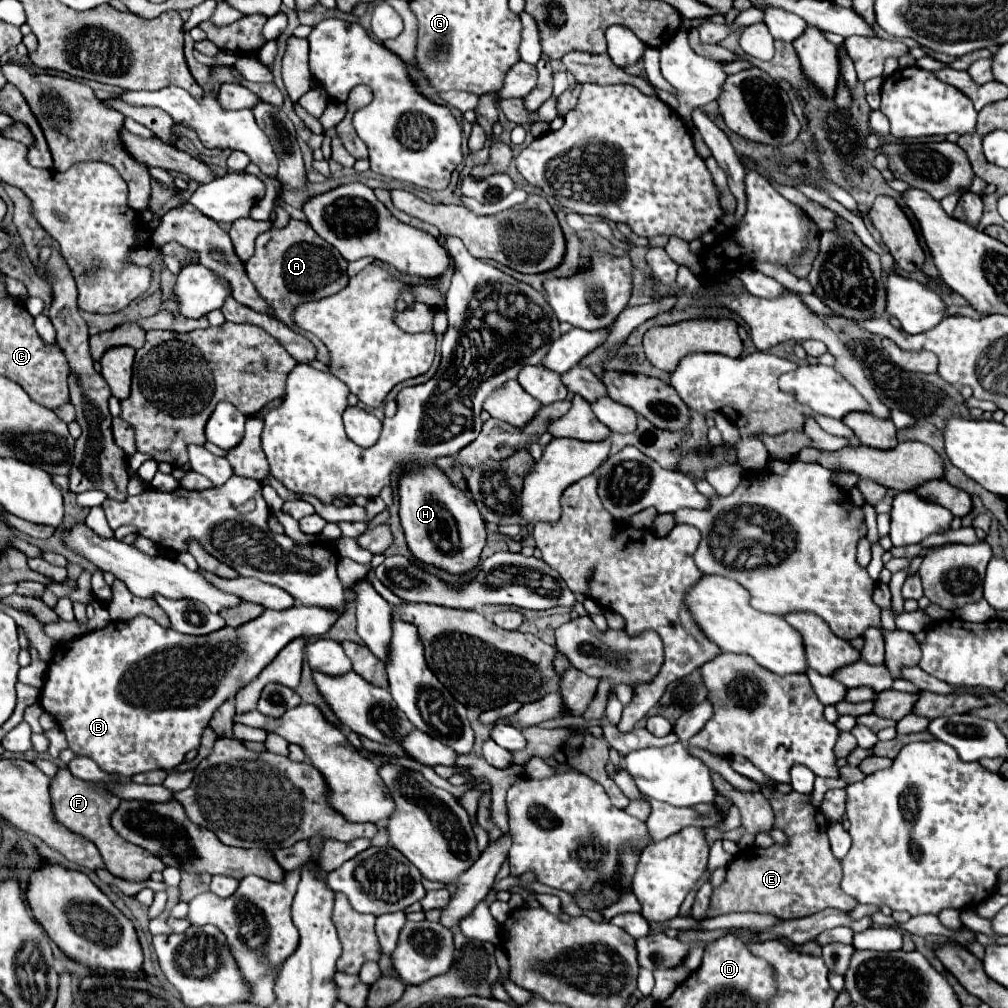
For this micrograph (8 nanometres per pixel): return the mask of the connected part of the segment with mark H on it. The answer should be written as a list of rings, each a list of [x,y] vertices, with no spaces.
[[[417,467],[399,477],[399,517],[411,553],[447,573],[467,573],[479,563],[487,529],[473,499],[469,499],[447,475],[435,467]]]

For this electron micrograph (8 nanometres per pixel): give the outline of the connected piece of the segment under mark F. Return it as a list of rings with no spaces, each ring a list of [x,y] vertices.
[[[59,769],[59,773],[55,775],[55,779],[51,783],[51,801],[53,801],[55,817],[65,827],[69,827],[73,833],[77,833],[97,845],[97,849],[107,865],[107,871],[111,875],[121,877],[125,881],[147,881],[153,871],[165,869],[165,863],[161,859],[157,859],[149,851],[145,851],[125,839],[121,839],[115,833],[109,819],[111,819],[113,807],[117,807],[121,799],[117,799],[117,795],[113,795],[109,789],[105,789],[105,783],[83,781],[83,779],[77,779],[75,775],[71,775],[67,769]]]

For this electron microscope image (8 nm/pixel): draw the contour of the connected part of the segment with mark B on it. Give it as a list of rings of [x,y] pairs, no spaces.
[[[295,605],[285,611],[265,609],[261,617],[241,627],[223,627],[203,637],[163,629],[157,621],[145,615],[123,623],[109,623],[105,629],[57,645],[41,689],[41,707],[51,713],[65,731],[69,749],[93,759],[107,773],[133,777],[153,769],[171,771],[183,763],[191,749],[199,749],[201,733],[209,725],[213,711],[235,695],[237,687],[241,689],[245,683],[253,681],[293,639],[325,635],[339,615],[339,611],[325,611],[325,607],[307,605]]]

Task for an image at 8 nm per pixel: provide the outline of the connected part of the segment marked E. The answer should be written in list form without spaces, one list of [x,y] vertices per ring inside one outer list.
[[[763,789],[763,793],[767,795],[767,799],[775,811],[775,829],[781,829],[787,833],[789,845],[775,843],[767,849],[761,849],[761,847],[743,849],[727,867],[727,877],[725,877],[723,885],[713,889],[711,905],[709,905],[709,911],[705,917],[711,919],[717,915],[733,913],[733,911],[739,911],[739,913],[751,911],[751,913],[767,913],[767,915],[773,915],[779,919],[795,919],[795,917],[815,915],[817,911],[823,911],[827,907],[851,911],[857,905],[857,901],[853,901],[853,897],[845,895],[839,887],[843,873],[841,873],[839,859],[831,853],[831,847],[829,847],[825,815],[817,807],[811,805],[809,795],[799,795],[797,791],[783,795],[779,791],[767,791],[767,789]]]

